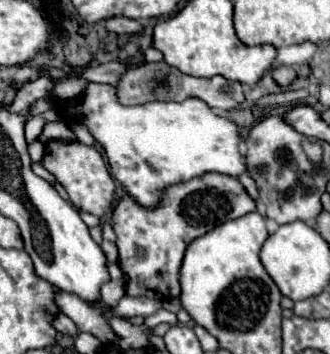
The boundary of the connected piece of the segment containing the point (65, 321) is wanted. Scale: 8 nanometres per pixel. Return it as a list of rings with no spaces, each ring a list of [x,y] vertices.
[[[63,314],[63,316],[57,316],[57,318],[53,320],[53,326],[55,326],[57,332],[65,332],[65,334],[69,334],[69,336],[73,336],[73,338],[79,334],[75,322],[73,322],[71,318],[67,318],[65,314]]]

